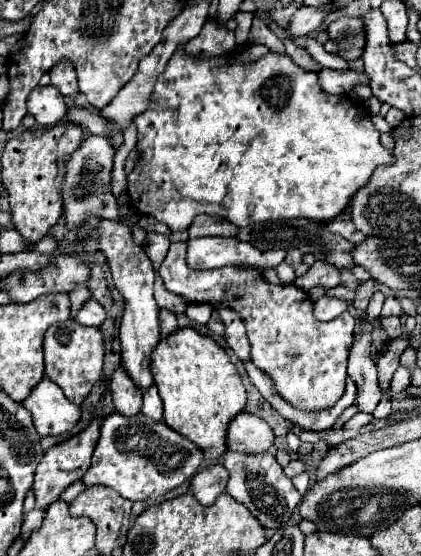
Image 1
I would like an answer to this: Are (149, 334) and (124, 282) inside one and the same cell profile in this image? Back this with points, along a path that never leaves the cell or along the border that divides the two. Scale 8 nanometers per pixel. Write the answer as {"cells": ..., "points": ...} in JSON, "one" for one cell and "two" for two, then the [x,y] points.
{"cells":"one","points":[[138,319]]}

